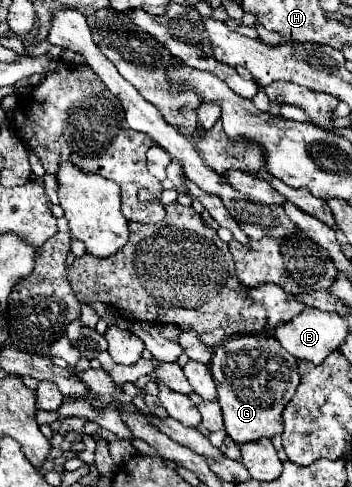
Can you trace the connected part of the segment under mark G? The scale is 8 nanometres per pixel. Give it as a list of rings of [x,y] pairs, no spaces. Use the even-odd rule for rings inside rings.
[[[243,335],[225,341],[213,349],[213,379],[217,383],[217,401],[223,409],[227,435],[243,445],[263,437],[283,433],[281,413],[299,387],[297,359],[283,351],[271,335]]]

